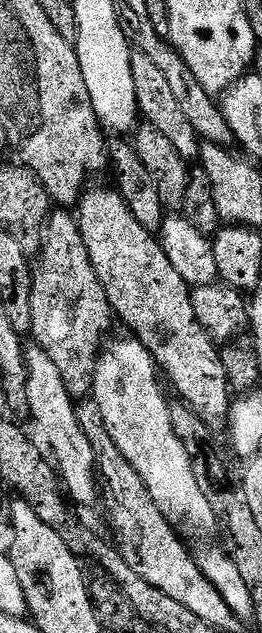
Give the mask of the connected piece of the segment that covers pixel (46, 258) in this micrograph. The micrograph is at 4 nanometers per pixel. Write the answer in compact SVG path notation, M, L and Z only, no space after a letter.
M53 209L42 231L40 263L35 263L32 271L31 337L35 345L41 346L46 356L54 360L69 396L84 400L92 393L96 366L105 345L104 333L114 323L114 315L98 280L98 272L94 272L94 264L90 264L90 252L86 252L80 223L68 214L71 213L67 209Z

